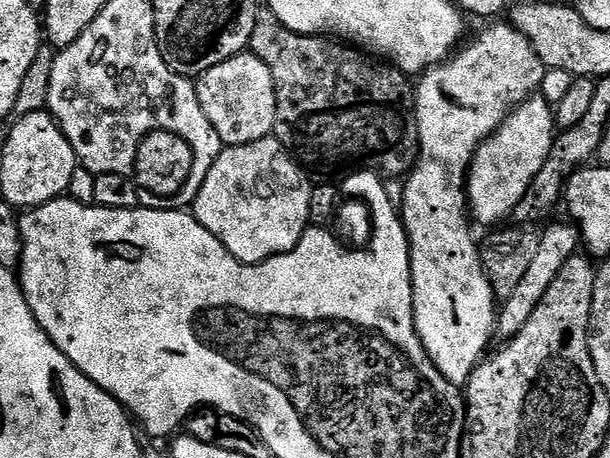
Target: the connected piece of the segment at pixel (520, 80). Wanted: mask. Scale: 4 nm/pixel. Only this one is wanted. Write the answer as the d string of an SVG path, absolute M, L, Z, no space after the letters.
M503 22L503 24L499 24L496 26L496 28L487 28L484 30L483 33L480 34L479 37L476 38L475 41L472 42L472 44L464 43L462 47L458 49L448 59L446 62L434 67L434 68L428 68L426 72L422 73L418 77L417 80L417 87L414 89L415 94L415 125L417 126L417 134L419 135L419 155L415 161L414 168L411 169L409 175L406 177L405 183L407 185L403 188L403 204L401 200L401 215L403 218L403 228L407 232L407 240L411 244L411 289L413 290L413 310L415 311L415 329L417 330L417 334L419 335L419 340L421 343L425 346L425 350L427 351L427 356L430 358L434 364L436 364L437 367L439 367L439 372L445 377L446 380L450 384L454 384L456 386L463 386L468 383L471 379L471 373L475 371L477 365L480 363L481 357L479 355L483 352L483 347L487 344L487 339L490 338L491 332L493 336L493 329L496 327L497 324L497 297L494 292L494 290L491 288L491 283L489 282L489 278L487 277L487 272L483 268L483 258L481 255L481 248L480 245L477 243L475 245L475 236L473 233L471 233L472 225L469 223L469 205L467 202L467 194L464 188L464 185L461 183L461 181L466 177L467 170L471 166L471 157L475 155L476 149L479 148L479 145L483 143L483 141L488 140L491 135L493 135L497 129L500 128L501 125L503 125L504 120L507 119L508 116L511 115L512 111L519 107L520 104L524 104L525 101L530 100L532 96L536 95L542 89L543 86L543 74L544 74L544 67L543 63L541 62L541 58L537 58L537 54L534 50L531 49L529 46L527 39L521 35L520 32L518 32L517 29L511 27L510 23Z

